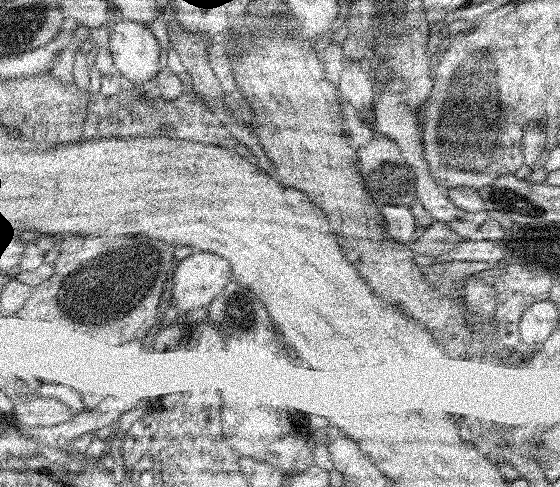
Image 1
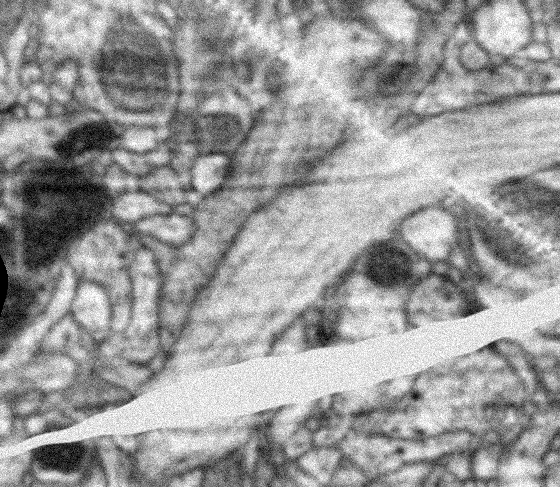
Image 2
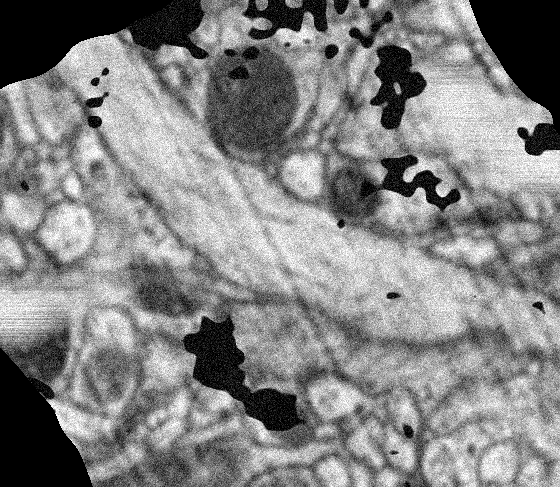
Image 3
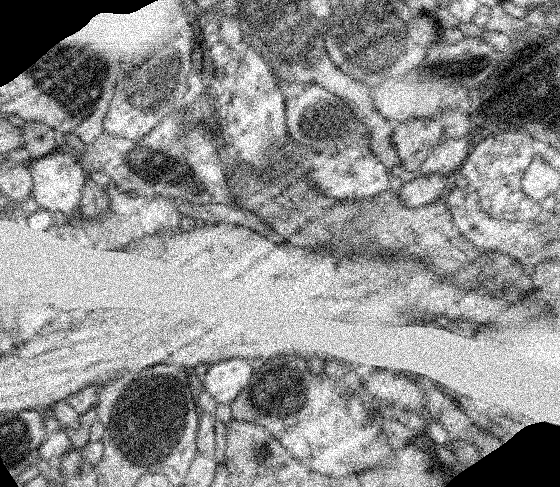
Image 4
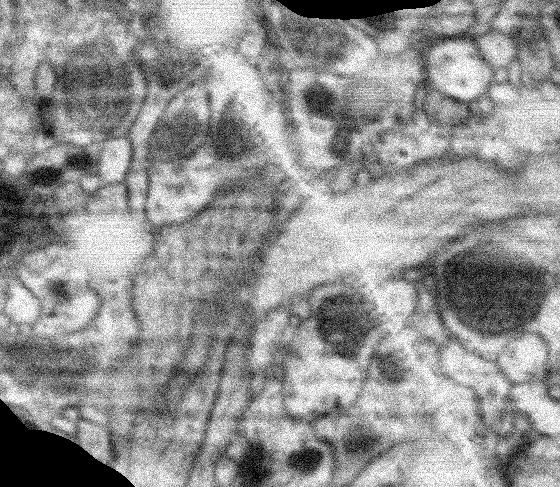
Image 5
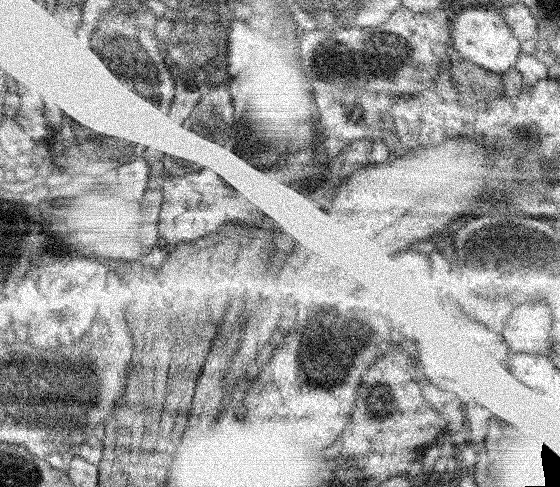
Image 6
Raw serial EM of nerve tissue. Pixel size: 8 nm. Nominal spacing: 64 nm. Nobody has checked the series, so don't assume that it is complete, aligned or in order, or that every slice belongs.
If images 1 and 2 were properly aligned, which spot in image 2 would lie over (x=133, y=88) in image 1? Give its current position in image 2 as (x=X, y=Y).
(x=510, y=57)

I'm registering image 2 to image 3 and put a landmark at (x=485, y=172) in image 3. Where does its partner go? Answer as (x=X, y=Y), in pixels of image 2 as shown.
(x=365, y=434)

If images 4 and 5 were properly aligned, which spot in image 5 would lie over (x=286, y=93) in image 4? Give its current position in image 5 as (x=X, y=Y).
(x=202, y=91)

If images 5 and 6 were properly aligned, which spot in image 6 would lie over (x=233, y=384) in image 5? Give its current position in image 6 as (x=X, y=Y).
(x=194, y=425)

